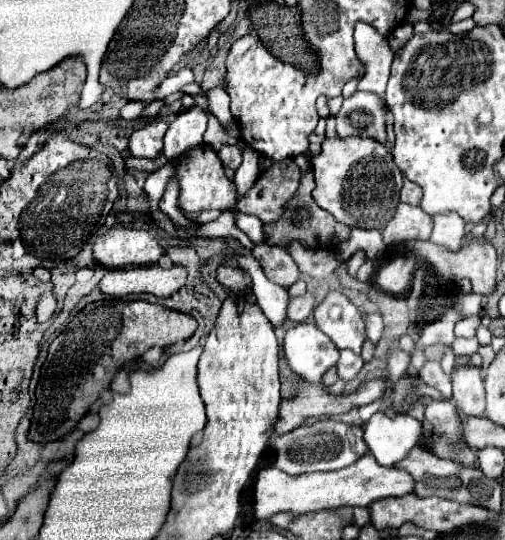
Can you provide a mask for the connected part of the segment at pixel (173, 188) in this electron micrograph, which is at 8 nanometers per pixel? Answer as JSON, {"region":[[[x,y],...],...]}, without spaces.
{"region":[[[170,179],[166,184],[165,192],[163,197],[159,202],[159,208],[176,227],[180,229],[185,229],[185,231],[189,231],[189,233],[193,233],[195,227],[197,227],[197,223],[193,221],[189,221],[185,217],[185,215],[178,209],[177,207],[177,198],[179,195],[179,185],[175,179]]]}

